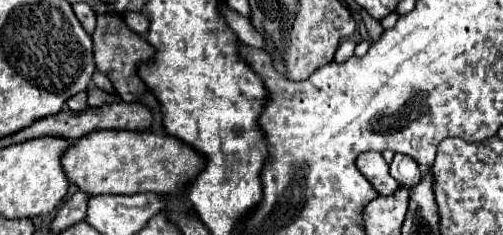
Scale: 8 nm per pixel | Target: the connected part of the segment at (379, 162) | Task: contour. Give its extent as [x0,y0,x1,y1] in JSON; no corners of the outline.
[356,153,400,195]

